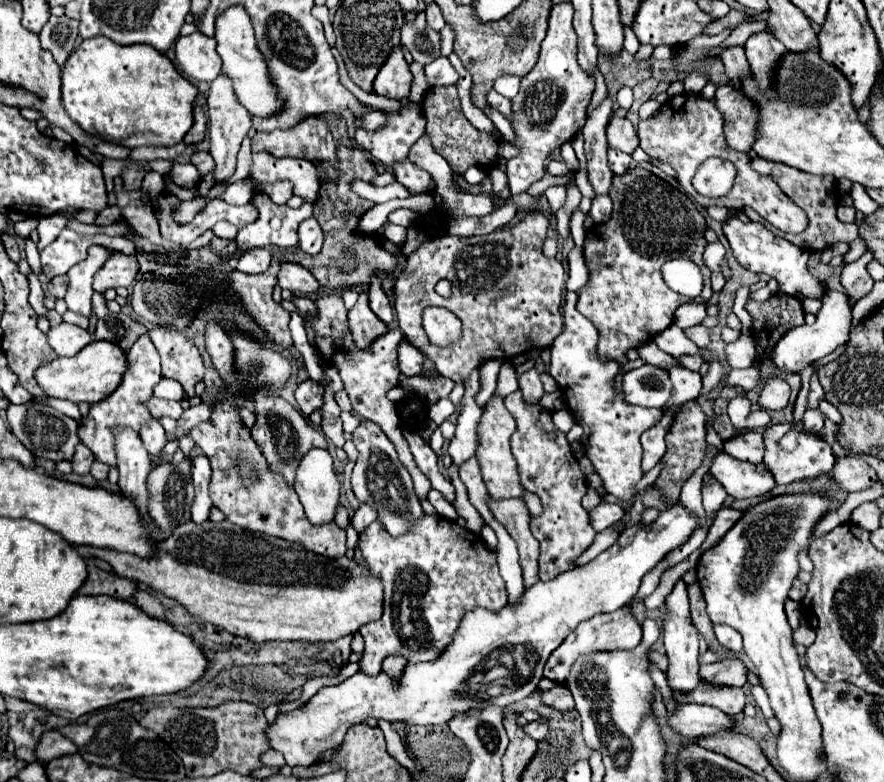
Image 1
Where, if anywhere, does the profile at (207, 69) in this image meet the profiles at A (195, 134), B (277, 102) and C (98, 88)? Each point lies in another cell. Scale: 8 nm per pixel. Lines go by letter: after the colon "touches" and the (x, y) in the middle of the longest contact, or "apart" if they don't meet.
A: apart
B: touches (218, 54)
C: touches (183, 74)

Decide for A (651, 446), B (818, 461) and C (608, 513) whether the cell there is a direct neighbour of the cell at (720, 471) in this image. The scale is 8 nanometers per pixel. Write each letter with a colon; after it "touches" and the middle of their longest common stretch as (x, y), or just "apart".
A: apart
B: touches (771, 472)
C: apart

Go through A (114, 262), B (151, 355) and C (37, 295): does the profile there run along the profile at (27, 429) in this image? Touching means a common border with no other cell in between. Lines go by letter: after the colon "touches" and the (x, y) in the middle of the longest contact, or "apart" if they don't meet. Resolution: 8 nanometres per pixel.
A: apart
B: touches (77, 433)
C: apart

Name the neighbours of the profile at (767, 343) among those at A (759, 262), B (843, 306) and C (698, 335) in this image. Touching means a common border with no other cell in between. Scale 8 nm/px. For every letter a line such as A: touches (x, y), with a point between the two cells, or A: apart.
A: touches (787, 294)
B: touches (782, 336)
C: apart

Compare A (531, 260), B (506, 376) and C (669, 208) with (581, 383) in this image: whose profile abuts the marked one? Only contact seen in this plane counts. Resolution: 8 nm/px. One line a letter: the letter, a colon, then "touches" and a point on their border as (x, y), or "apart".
A: touches (562, 319)
B: apart
C: touches (596, 331)

